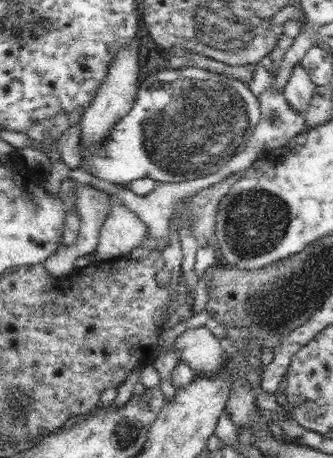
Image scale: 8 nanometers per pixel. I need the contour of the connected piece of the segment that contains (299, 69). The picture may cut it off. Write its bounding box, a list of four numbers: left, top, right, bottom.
[284,62,315,114]

